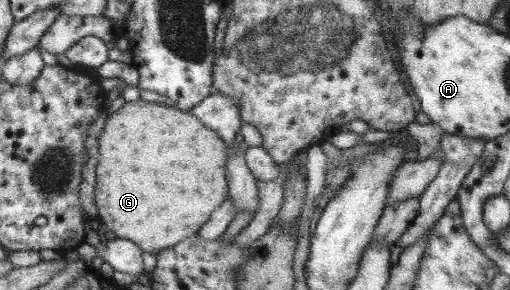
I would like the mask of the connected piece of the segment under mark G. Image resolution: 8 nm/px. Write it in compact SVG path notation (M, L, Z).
M141 98L127 101L116 111L107 112L96 140L93 201L97 208L98 228L132 241L143 252L154 254L178 244L187 235L195 233L209 219L209 213L227 198L225 145L218 134L207 129L193 113Z

